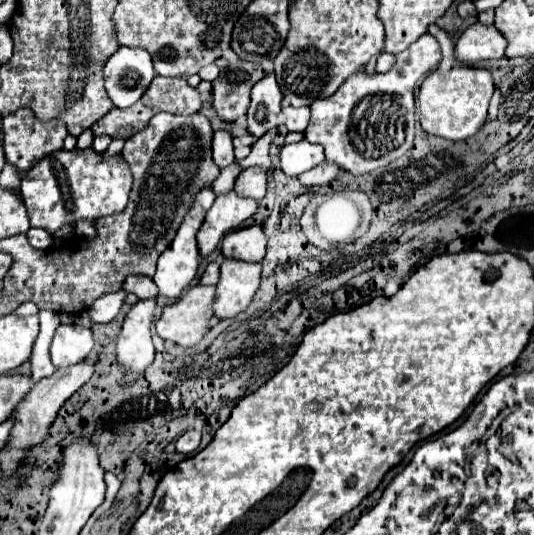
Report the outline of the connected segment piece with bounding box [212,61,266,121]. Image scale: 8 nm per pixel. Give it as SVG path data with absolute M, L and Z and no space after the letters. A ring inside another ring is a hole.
M248 61L248 73L240 69L222 71L220 77L212 83L214 109L220 119L236 121L240 115L246 115L250 105L250 89L264 77L264 69L260 63Z

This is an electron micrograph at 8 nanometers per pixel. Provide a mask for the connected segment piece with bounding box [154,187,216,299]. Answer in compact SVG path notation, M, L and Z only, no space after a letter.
M206 187L202 189L196 197L194 197L194 203L190 207L190 211L186 213L172 245L160 255L160 261L158 261L158 269L156 269L156 275L154 275L154 283L158 285L158 291L162 297L168 297L168 299L178 299L182 295L182 291L190 285L190 281L196 277L196 271L198 271L198 265L200 265L200 253L198 253L198 245L196 245L196 233L198 229L202 227L202 221L204 221L204 215L206 211L212 207L216 195L212 191L212 187Z

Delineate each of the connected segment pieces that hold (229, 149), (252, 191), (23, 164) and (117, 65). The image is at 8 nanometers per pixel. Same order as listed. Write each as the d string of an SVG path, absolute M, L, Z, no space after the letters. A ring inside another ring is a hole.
M216 131L214 143L212 143L212 157L220 169L234 163L234 147L232 147L232 135L228 131Z
M262 167L244 169L238 175L234 189L244 197L256 197L258 201L262 201L262 197L266 195L266 171Z
M20 109L20 113L12 113L12 117L4 117L2 131L4 131L4 139L2 139L4 157L10 165L14 165L18 169L20 175L24 175L28 169L32 169L32 165L36 161L62 149L62 143L68 135L64 121L36 121L32 117L32 113L28 113L28 109Z
M120 47L104 67L106 93L114 107L134 105L154 79L152 59L144 49Z

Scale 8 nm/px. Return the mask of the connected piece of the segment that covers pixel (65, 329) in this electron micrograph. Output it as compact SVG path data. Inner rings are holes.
M64 323L58 327L52 345L50 355L54 367L68 367L84 361L88 353L92 351L92 331L78 323Z

